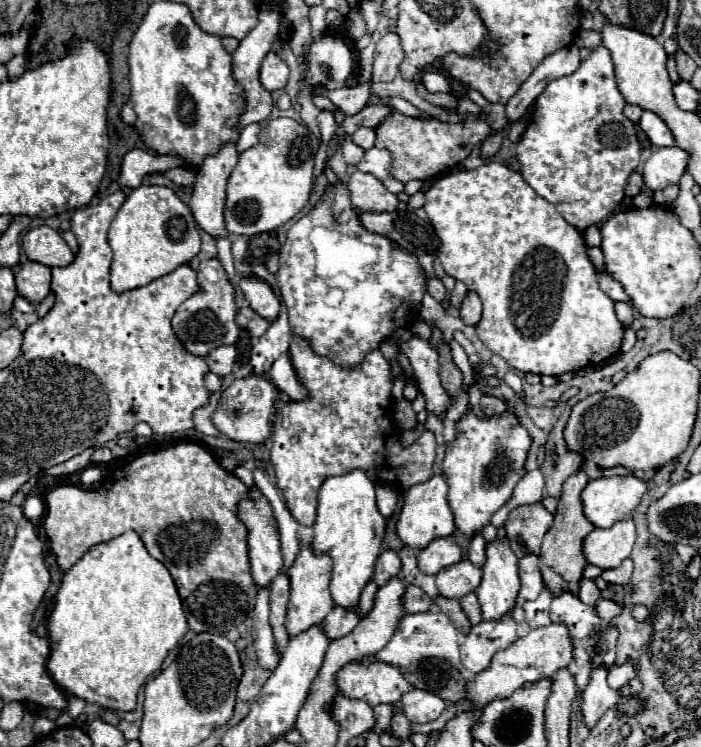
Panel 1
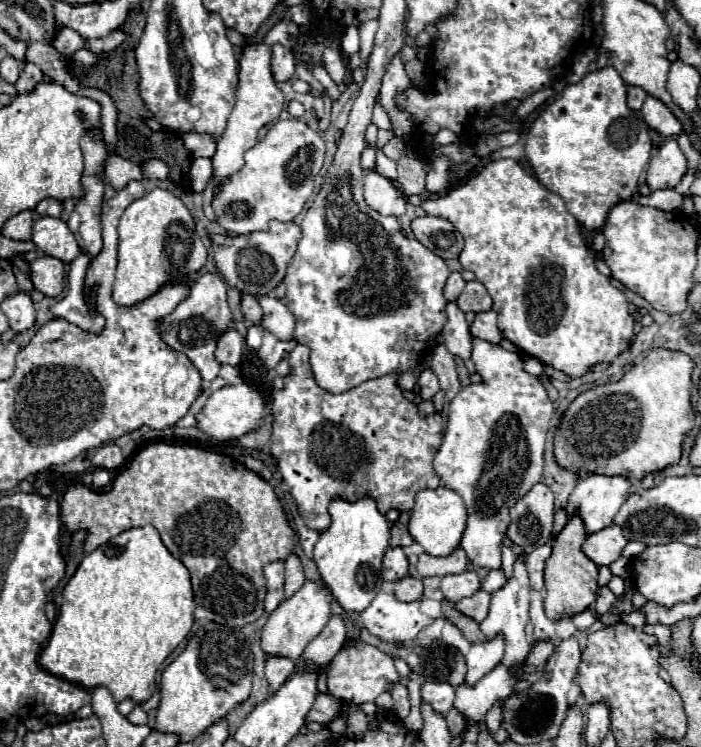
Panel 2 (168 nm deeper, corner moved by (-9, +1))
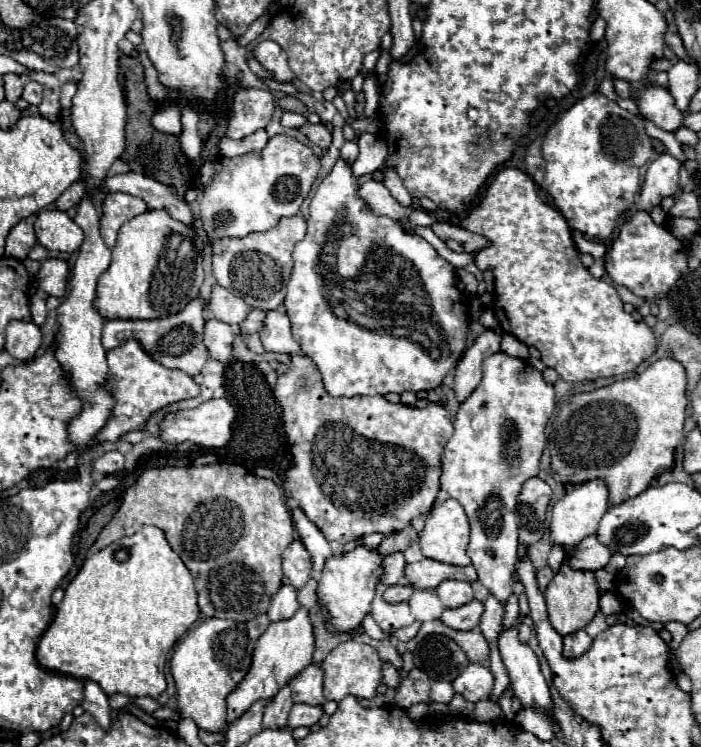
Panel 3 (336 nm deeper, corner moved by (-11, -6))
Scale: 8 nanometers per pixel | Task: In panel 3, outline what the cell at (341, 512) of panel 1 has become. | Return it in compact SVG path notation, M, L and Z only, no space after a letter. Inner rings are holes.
M363 547L327 559L317 587L317 605L329 613L329 623L335 635L349 633L361 625L365 613L371 607L375 585L379 583L381 559L383 557L377 551L369 551Z

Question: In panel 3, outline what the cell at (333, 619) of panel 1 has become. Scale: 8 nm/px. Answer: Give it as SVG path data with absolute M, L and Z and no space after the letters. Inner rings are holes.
M309 665L289 683L293 691L293 703L323 705L323 671L319 665Z

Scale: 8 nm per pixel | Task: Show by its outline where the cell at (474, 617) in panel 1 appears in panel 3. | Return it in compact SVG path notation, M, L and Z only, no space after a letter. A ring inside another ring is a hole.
M469 601L463 607L457 609L445 609L443 615L439 617L447 627L451 629L461 629L461 631L469 631L475 629L479 625L479 619L483 615L483 603L481 601Z

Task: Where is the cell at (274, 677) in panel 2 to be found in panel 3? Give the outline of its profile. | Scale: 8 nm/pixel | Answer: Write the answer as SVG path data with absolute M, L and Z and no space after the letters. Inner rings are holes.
M283 687L283 689L273 697L273 701L265 707L263 727L265 727L265 729L287 729L287 715L289 715L291 705L293 705L291 689L289 689L289 687Z

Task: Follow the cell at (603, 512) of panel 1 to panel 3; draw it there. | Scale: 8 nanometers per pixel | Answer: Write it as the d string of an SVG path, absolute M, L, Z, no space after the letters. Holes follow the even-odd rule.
M595 479L595 481L587 481L587 483L569 487L567 493L553 505L549 541L553 545L561 545L561 547L575 547L575 543L579 543L579 539L585 539L587 535L595 535L599 519L603 517L607 507L609 507L609 493L607 493L607 487L603 481Z

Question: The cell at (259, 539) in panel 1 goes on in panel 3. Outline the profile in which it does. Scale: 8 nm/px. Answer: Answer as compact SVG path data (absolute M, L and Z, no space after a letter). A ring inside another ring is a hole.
M287 583L273 595L267 617L269 621L281 621L281 619L289 619L295 615L295 611L299 609L297 603L297 593L293 587L289 587Z

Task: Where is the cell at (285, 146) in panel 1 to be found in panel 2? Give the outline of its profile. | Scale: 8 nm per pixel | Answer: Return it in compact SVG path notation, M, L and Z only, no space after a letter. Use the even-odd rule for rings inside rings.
M297 118L277 120L271 124L267 136L245 152L243 168L223 182L221 192L213 198L213 210L219 226L229 234L249 234L269 230L269 220L295 220L309 196L313 182L321 172L325 158L325 140Z

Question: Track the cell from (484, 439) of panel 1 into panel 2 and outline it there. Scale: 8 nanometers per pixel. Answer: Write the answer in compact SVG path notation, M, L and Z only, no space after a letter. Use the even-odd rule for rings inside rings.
M471 336L471 346L473 346L473 350L471 350L471 360L473 360L473 364L477 366L477 372L479 372L479 376L481 376L483 382L481 382L481 384L469 384L469 386L465 386L465 388L455 396L455 400L449 404L447 430L445 430L443 444L441 444L441 448L439 448L437 456L435 456L433 466L435 466L437 476L441 478L441 484L447 486L447 488L453 488L453 490L459 492L461 498L465 500L465 506L467 506L467 528L465 528L463 538L461 538L461 548L467 552L467 558L469 558L475 566L481 566L481 568L491 570L491 568L501 568L501 552L499 552L499 546L501 546L501 540L503 540L503 536L505 536L505 532L507 532L507 526L509 526L509 510L511 510L511 506L515 506L515 504L541 480L541 472L543 472L543 446L545 446L545 436L547 436L549 420L553 418L555 406L553 406L553 402L549 400L547 390L545 390L545 386L539 382L539 378L535 378L535 376L531 376L531 374L527 374L527 372L523 370L523 366L521 366L523 360L521 360L521 356L519 356L517 352L509 352L509 350L505 350L505 348L501 348L501 346L489 344L489 342L479 340L479 338L473 338L473 336Z

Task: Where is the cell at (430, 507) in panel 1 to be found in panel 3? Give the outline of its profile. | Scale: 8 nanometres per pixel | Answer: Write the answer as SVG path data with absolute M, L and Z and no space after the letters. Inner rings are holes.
M445 499L425 515L425 529L419 537L425 557L449 563L471 565L467 557L469 521L463 507L455 499Z

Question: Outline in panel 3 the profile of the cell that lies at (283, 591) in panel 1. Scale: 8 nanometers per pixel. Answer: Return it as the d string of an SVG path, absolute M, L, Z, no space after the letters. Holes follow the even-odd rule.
M295 539L285 551L283 551L283 573L289 585L293 585L295 589L303 587L309 577L311 577L311 569L313 569L313 561L309 551L305 549L301 539Z

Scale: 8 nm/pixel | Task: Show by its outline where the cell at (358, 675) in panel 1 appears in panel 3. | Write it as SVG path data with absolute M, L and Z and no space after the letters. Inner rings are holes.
M345 641L339 643L323 661L321 669L325 673L323 679L323 695L327 701L341 701L347 695L355 695L357 699L371 699L377 693L377 685L383 681L381 675L381 657L379 653L365 643Z

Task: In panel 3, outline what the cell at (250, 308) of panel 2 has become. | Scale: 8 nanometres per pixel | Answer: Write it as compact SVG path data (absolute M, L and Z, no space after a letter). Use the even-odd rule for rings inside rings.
M213 285L211 289L211 299L205 305L207 313L215 319L221 319L229 325L237 325L239 319L243 319L243 315L247 315L247 311L251 309L247 303L243 303L243 299L239 299L235 293L227 291L221 285Z

